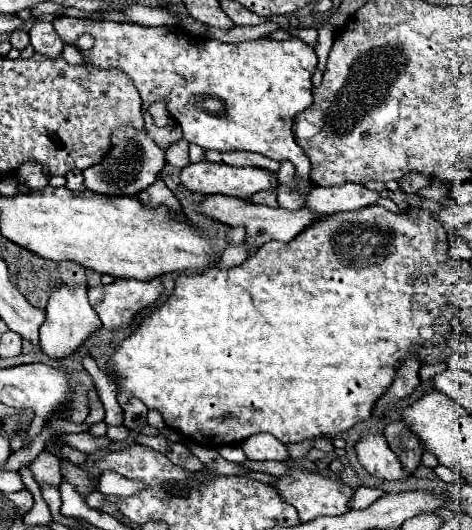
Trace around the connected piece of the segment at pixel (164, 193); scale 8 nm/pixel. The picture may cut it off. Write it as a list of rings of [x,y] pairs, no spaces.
[[[157,177],[155,185],[151,185],[151,189],[143,191],[143,195],[137,195],[143,203],[149,203],[149,205],[167,205],[169,209],[177,209],[179,207],[179,201],[175,199],[175,195],[167,189],[163,179]]]

